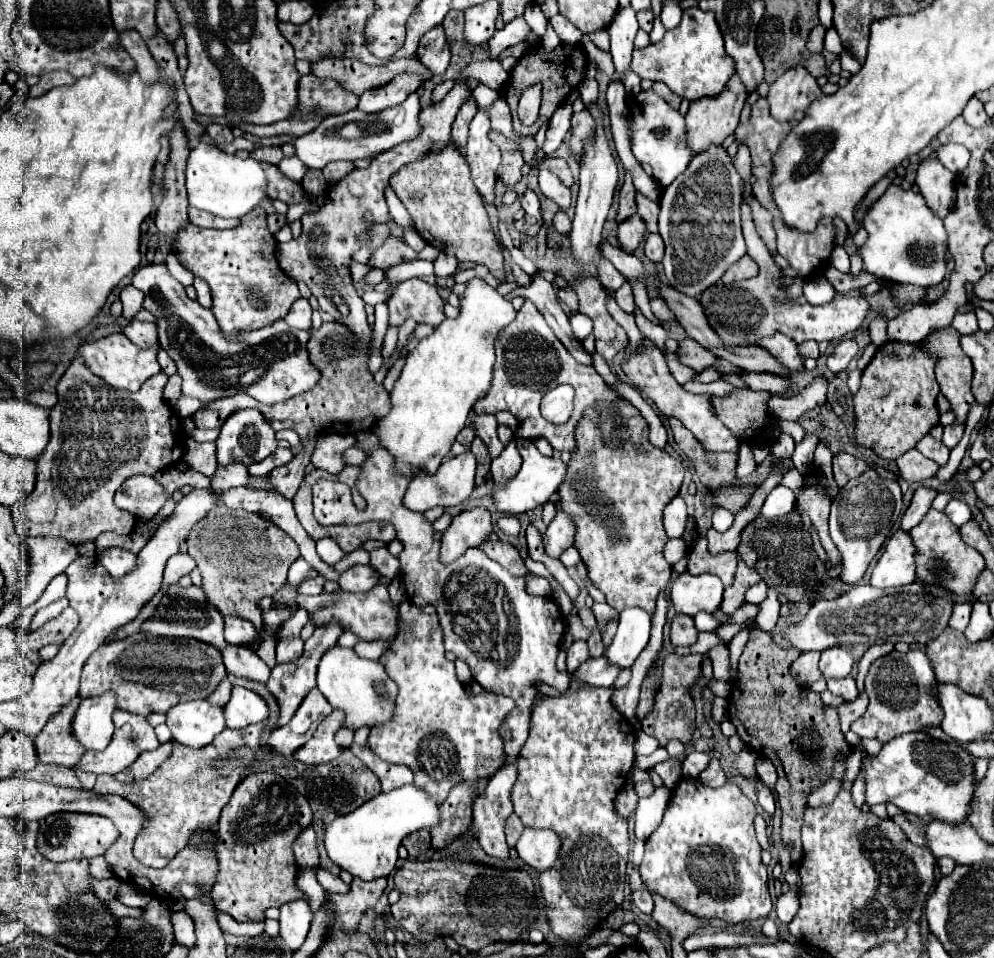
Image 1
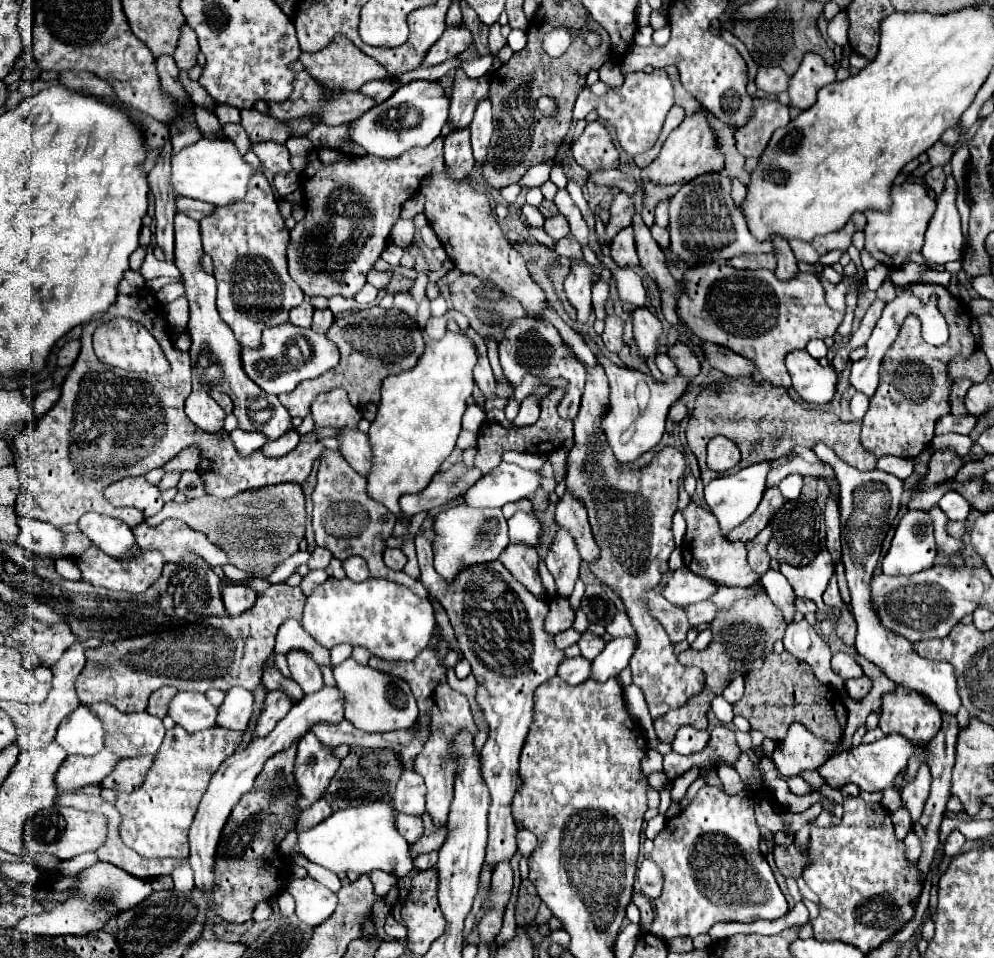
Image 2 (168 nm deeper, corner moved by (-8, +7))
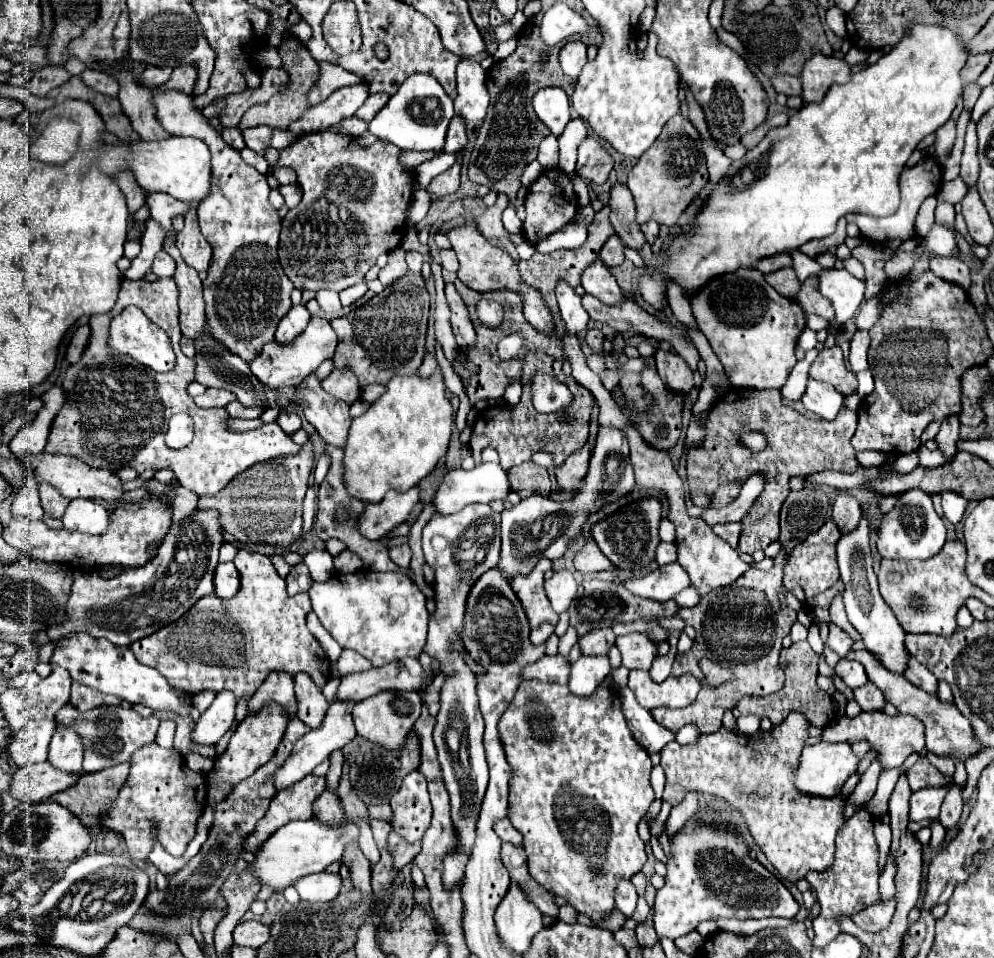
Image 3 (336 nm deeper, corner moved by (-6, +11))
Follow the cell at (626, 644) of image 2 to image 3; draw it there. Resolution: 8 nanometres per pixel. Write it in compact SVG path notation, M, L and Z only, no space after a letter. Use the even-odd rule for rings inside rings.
M580 657L570 667L568 689L576 697L588 697L610 673L608 657Z

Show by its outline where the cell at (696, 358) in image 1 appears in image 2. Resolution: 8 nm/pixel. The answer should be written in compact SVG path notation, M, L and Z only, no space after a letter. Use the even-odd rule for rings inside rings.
M674 343L668 351L670 359L678 365L680 373L686 375L688 379L694 379L700 373L700 355L686 343Z

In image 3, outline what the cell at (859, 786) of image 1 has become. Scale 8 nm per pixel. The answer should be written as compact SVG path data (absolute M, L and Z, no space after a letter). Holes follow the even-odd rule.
M920 757L916 765L908 771L908 781L910 789L918 791L925 787L948 787L952 783L952 777L946 777L936 767L932 767L926 757Z

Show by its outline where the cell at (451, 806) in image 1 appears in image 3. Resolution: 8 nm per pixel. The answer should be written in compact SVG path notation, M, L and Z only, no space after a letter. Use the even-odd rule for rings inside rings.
M394 831L388 835L388 843L386 843L386 849L388 853L392 855L394 863L392 867L396 871L400 871L404 865L412 863L414 857L420 853L420 841L414 843L414 845L406 845L406 841L402 841L402 837L398 837Z

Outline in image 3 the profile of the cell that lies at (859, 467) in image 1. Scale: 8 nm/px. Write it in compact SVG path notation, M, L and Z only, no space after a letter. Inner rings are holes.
M730 389L716 401L714 409L710 411L702 447L692 449L688 455L690 499L694 505L706 509L712 503L720 483L732 483L736 479L744 483L752 473L764 473L764 491L758 495L752 509L740 521L742 533L738 551L750 555L758 549L766 549L780 535L780 507L790 493L788 481L792 475L812 475L824 469L854 473L858 469L858 461L854 457L856 451L850 445L856 421L856 411L850 411L846 407L834 421L808 419L792 407L786 407L780 399L780 391L776 389ZM744 431L764 433L766 449L760 453L752 453L746 445L740 445L738 433Z

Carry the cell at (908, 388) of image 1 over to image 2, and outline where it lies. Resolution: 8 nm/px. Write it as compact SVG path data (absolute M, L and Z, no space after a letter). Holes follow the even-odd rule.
M910 285L910 291L920 299L928 301L932 293L938 295L938 309L946 317L946 323L950 327L950 339L946 345L934 347L924 341L920 319L910 315L904 319L902 329L888 349L888 353L882 359L880 365L880 385L876 393L870 399L870 409L862 419L862 445L872 451L876 457L882 455L896 455L912 459L920 455L924 449L928 449L932 437L934 437L934 425L940 417L950 413L948 405L948 393L952 381L948 381L948 375L944 373L948 361L960 353L968 355L976 349L972 341L972 333L968 333L968 325L972 323L972 315L956 297L948 297L948 289L942 285Z

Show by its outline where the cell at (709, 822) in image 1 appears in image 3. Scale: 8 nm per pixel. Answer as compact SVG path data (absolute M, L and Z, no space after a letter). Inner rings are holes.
M694 821L672 841L672 857L668 859L668 875L664 887L656 893L654 927L658 937L678 939L696 929L700 921L734 917L734 919L792 919L800 905L784 883L750 859L746 843L734 831L700 827Z

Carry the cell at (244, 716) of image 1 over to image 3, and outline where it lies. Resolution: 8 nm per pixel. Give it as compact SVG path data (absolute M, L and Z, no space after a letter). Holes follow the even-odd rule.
M220 691L214 703L202 713L198 719L192 741L202 745L216 745L218 739L234 727L234 713L236 713L236 699L230 691Z

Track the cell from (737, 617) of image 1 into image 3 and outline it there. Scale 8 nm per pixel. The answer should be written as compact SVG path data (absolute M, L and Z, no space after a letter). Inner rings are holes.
M584 579L578 585L576 597L572 599L572 605L568 609L570 613L570 625L576 629L578 637L594 631L594 629L602 629L602 627L612 627L616 623L630 623L636 621L638 617L674 617L674 613L678 611L678 605L674 601L654 601L654 599L644 599L638 597L634 593L630 593L626 587L612 583L612 581L600 581L600 579Z

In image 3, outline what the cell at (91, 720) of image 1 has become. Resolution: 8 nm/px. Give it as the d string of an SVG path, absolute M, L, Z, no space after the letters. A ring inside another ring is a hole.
M58 727L50 741L48 763L64 773L82 773L82 741L66 727Z

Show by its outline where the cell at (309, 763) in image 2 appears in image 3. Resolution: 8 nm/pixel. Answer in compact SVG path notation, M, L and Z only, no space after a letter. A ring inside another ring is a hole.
M306 775L302 781L276 793L266 815L256 823L254 831L244 839L242 843L244 851L254 853L254 849L258 849L258 845L266 841L270 833L274 833L276 829L280 829L290 821L312 819L312 803L318 797L318 793L324 791L324 787L326 787L324 777Z

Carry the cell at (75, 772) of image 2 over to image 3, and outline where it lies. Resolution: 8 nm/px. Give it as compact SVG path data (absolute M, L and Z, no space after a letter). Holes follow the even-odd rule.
M48 761L32 767L22 767L14 773L10 781L8 793L22 803L38 803L48 799L50 795L68 789L78 781L78 775L66 777L66 773L58 773Z

